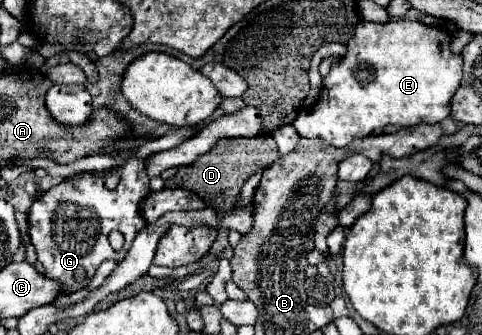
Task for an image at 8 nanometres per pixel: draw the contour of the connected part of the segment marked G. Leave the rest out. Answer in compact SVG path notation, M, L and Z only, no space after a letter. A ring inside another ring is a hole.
M130 158L124 166L114 170L122 176L114 190L108 190L100 176L86 172L74 180L64 180L62 184L50 188L30 208L28 234L36 248L38 262L46 268L46 276L58 280L66 292L86 288L104 260L122 262L136 234L146 228L146 220L140 214L140 202L150 192L144 160ZM112 230L118 230L126 236L122 252L114 252L108 244L108 234Z

